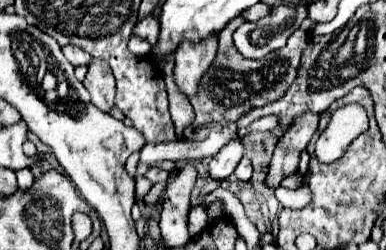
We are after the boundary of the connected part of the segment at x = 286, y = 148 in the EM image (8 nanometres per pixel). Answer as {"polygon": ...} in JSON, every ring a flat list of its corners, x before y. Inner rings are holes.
{"polygon":[[304,113,286,131,282,141,276,145,276,151,274,151,274,157,270,163,270,171,268,171,268,185,270,187,278,187,282,177,294,173,298,169,300,151,306,149,308,141,316,133,318,121,320,121,320,115]]}

